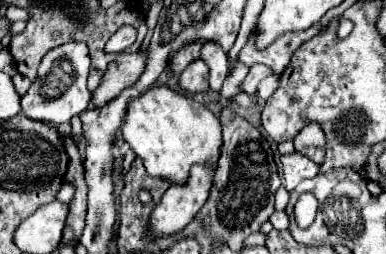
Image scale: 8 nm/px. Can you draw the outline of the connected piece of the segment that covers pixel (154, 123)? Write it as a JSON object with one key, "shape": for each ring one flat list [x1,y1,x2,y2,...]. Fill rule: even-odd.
{"shape":[[151,86,143,96,129,100,123,120,123,138,143,160,147,174,163,176,171,182,185,182,193,164,215,164,221,154,219,116,197,100,171,90]]}

